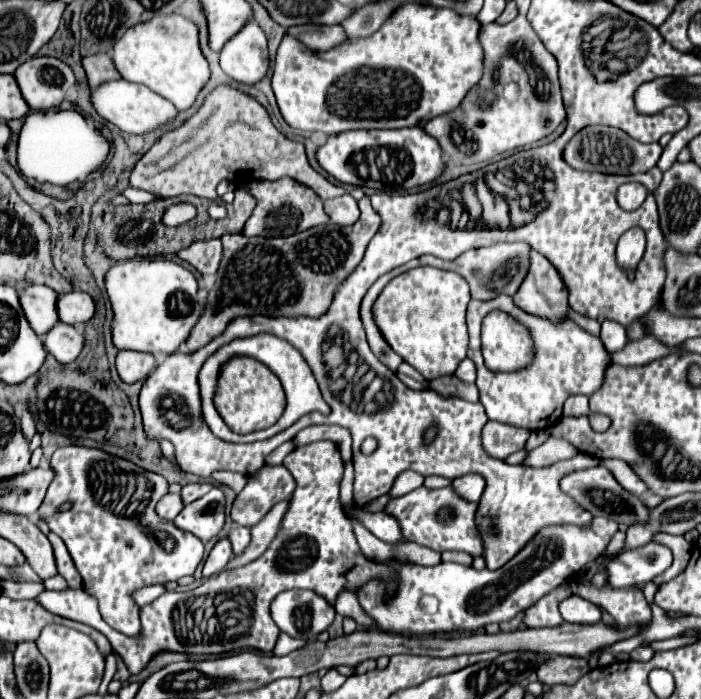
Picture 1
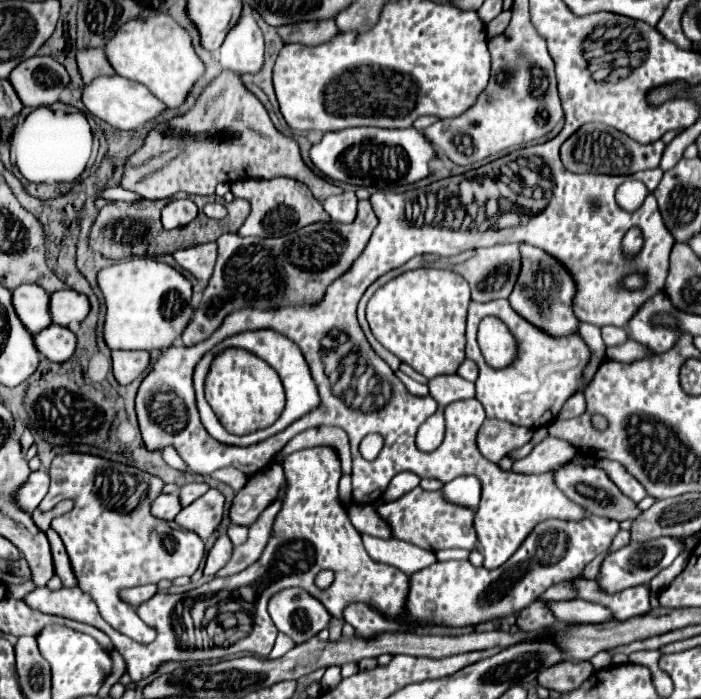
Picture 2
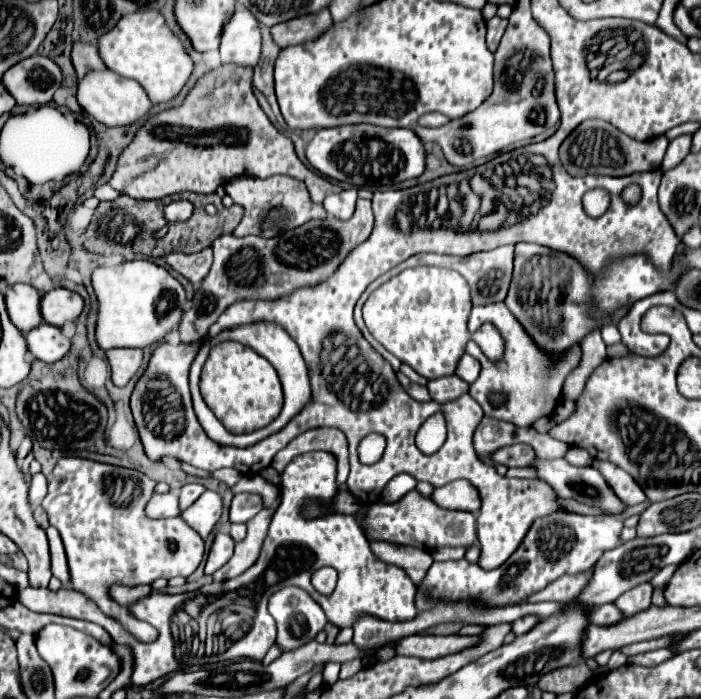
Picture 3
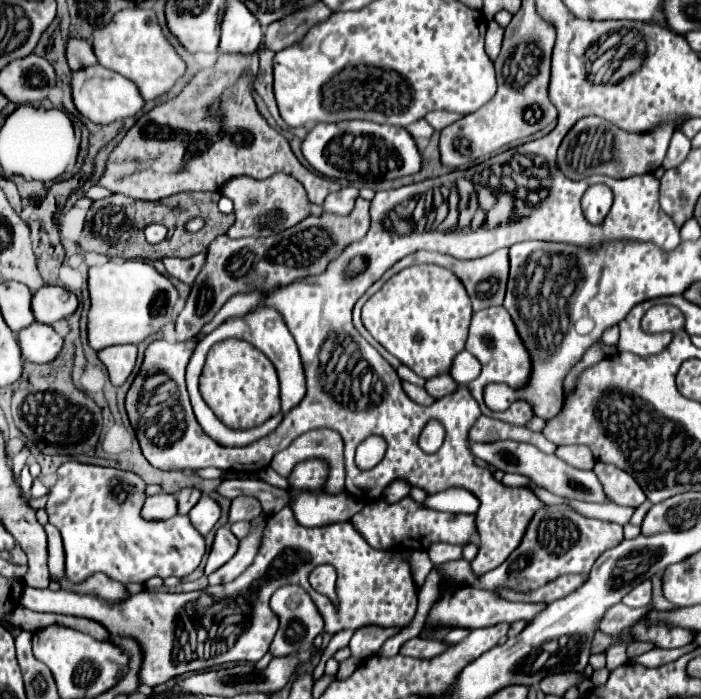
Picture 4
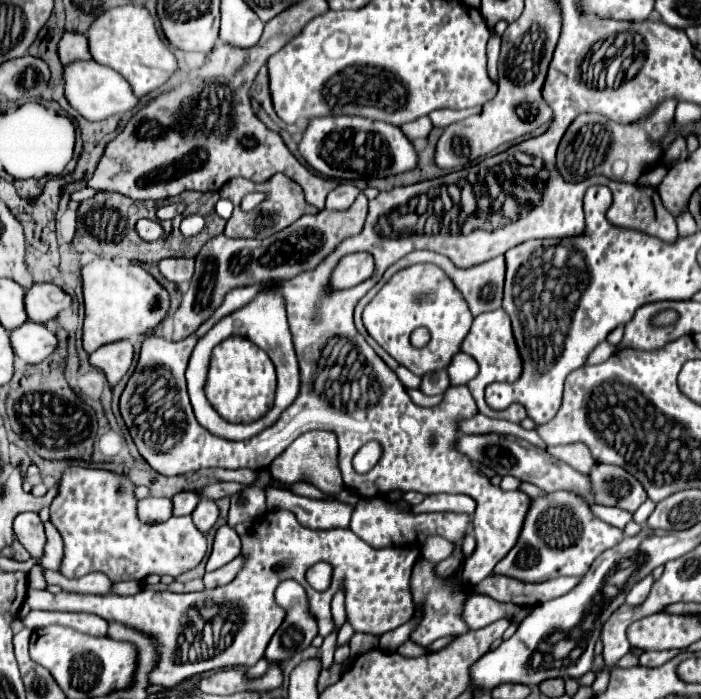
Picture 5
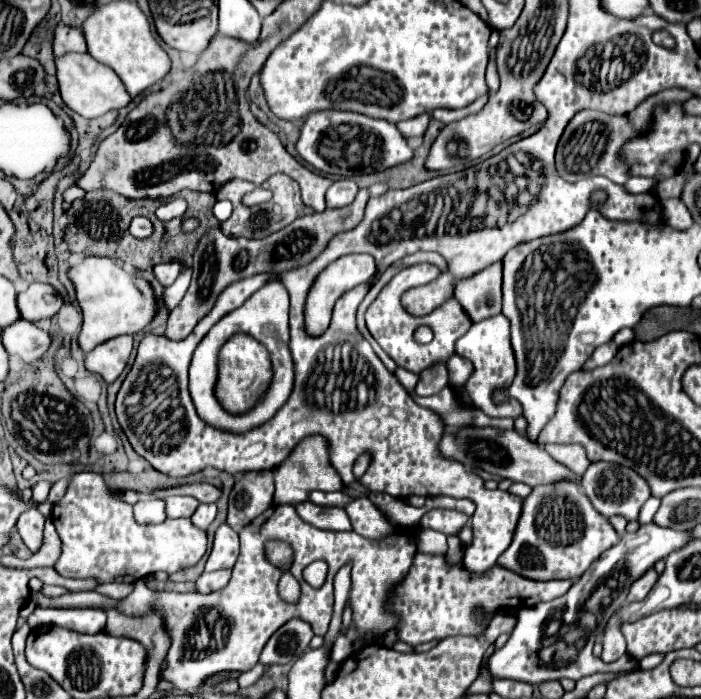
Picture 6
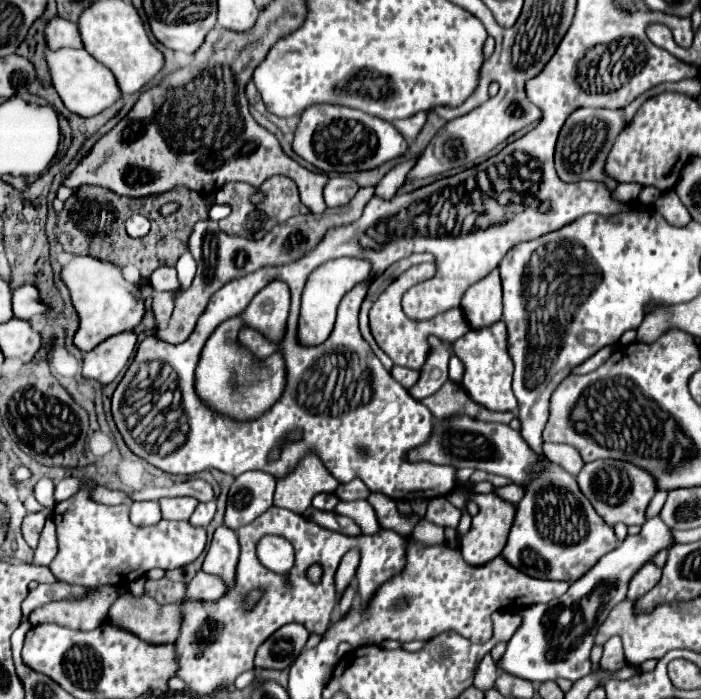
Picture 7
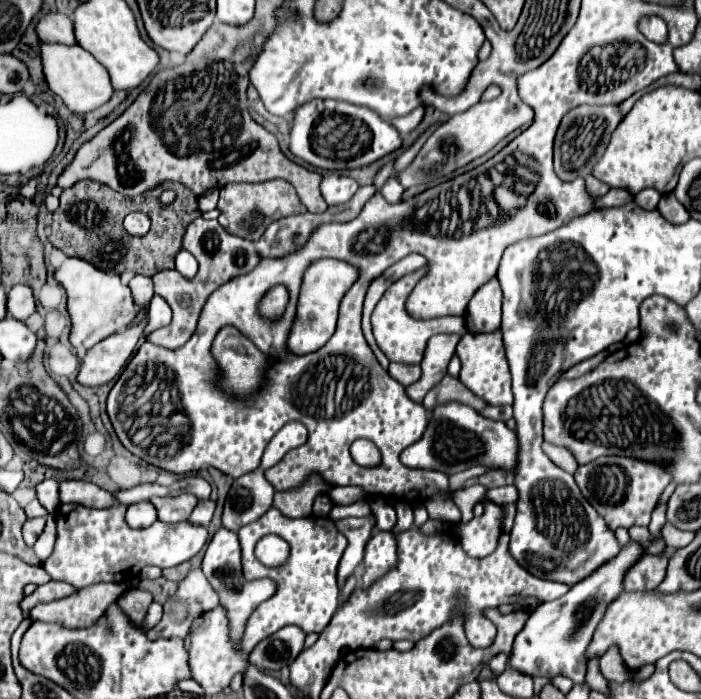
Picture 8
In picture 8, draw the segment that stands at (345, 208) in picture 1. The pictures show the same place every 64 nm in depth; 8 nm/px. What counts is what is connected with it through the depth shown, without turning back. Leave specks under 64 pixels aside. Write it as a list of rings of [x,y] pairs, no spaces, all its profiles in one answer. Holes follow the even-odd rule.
[[[326,174],[322,178],[320,190],[322,190],[322,196],[328,202],[328,206],[344,204],[344,202],[348,202],[356,194],[358,182],[354,178],[340,176],[340,174]]]

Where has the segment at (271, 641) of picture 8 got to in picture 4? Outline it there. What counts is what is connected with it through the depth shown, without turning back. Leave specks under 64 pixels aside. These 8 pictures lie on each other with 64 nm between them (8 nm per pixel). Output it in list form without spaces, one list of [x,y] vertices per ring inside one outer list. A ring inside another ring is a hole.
[[[292,584],[292,586],[278,588],[270,598],[270,608],[274,610],[274,614],[280,620],[280,628],[270,646],[270,652],[274,656],[290,656],[300,650],[306,650],[312,644],[312,640],[324,630],[324,620],[322,620],[320,612],[316,612],[316,604],[312,604],[312,598],[300,586]]]

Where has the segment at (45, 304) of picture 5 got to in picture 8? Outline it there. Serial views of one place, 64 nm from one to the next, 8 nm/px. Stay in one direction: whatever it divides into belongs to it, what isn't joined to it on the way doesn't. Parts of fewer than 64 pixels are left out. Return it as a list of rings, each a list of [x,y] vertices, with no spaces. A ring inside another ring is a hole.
[[[14,286],[8,292],[8,314],[16,320],[26,320],[36,312],[36,300],[30,286]]]

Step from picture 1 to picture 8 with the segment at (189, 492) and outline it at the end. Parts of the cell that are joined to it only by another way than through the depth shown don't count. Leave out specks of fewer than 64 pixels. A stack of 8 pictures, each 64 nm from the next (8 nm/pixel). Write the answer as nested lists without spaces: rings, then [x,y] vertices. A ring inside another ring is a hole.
[[[180,494],[180,496],[164,496],[164,498],[152,498],[152,504],[158,510],[158,520],[174,524],[184,522],[192,514],[192,510],[198,504],[198,498],[192,494]]]

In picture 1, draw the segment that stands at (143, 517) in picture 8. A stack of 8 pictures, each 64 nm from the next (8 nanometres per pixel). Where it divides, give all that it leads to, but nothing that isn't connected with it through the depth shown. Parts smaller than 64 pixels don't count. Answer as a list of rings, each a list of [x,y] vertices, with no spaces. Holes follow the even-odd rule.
[[[166,494],[166,496],[158,502],[156,512],[158,512],[158,516],[164,518],[164,520],[174,520],[174,518],[180,514],[182,508],[184,508],[184,504],[182,504],[182,500],[180,500],[178,494]]]

